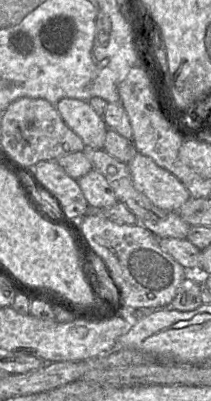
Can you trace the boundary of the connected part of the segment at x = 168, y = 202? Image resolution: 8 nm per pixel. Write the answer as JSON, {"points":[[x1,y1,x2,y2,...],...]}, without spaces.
{"points":[[137,153,127,165,135,188,156,207,177,212,189,200,190,194,180,180,151,158]]}

